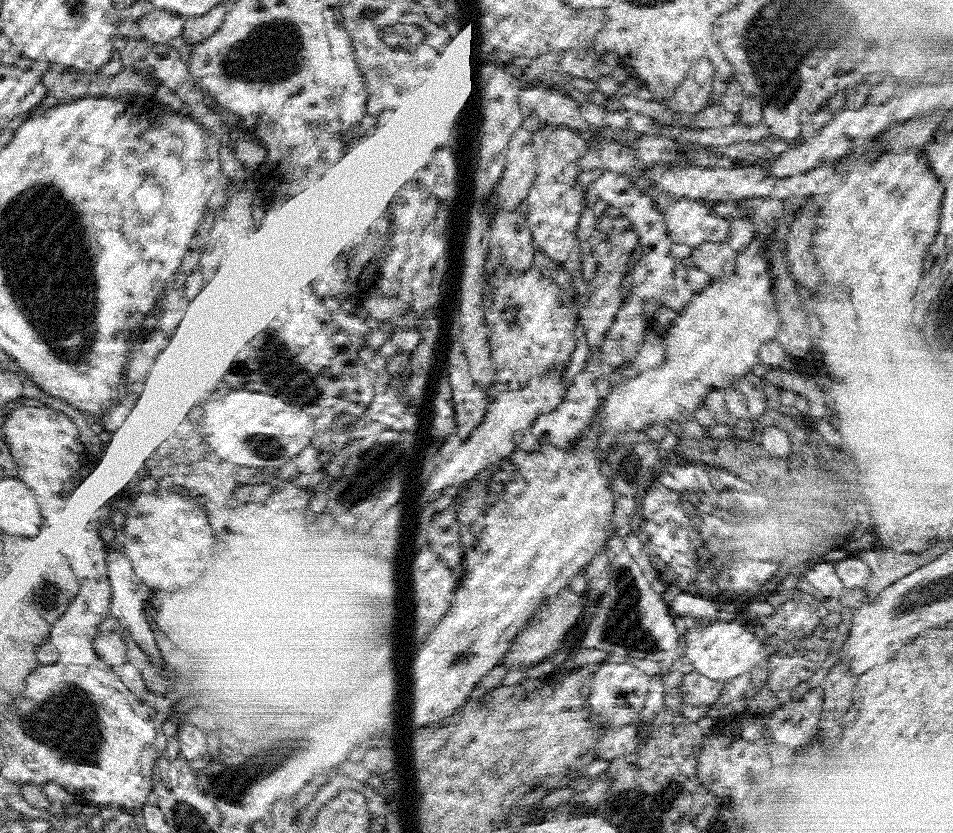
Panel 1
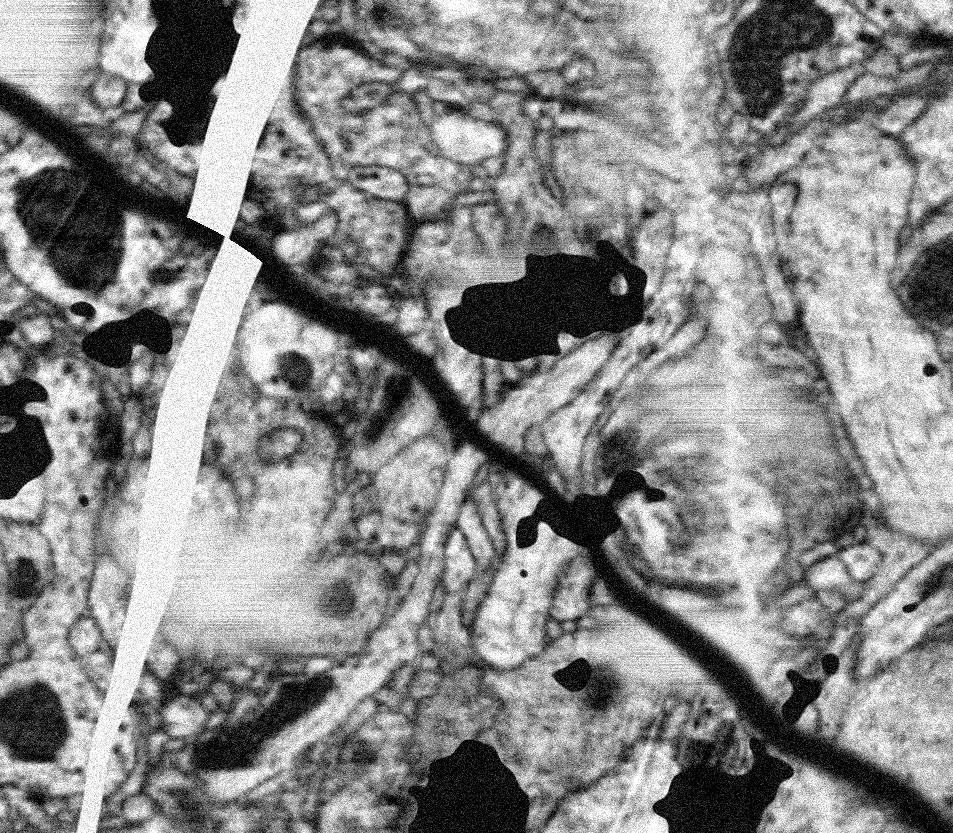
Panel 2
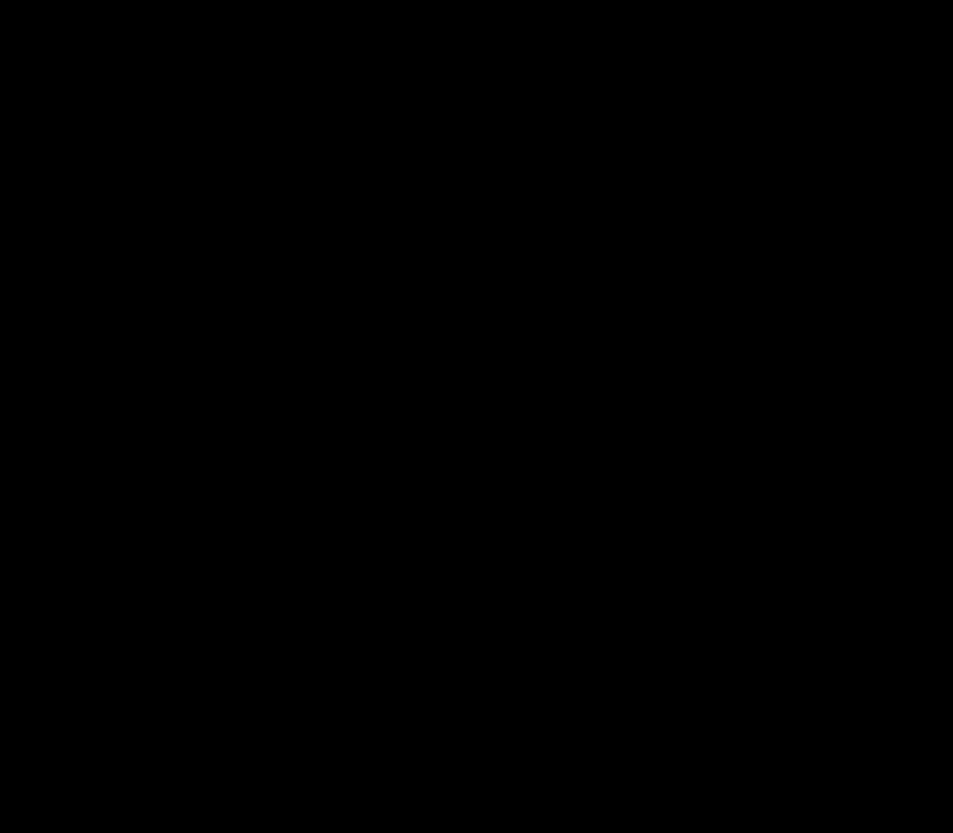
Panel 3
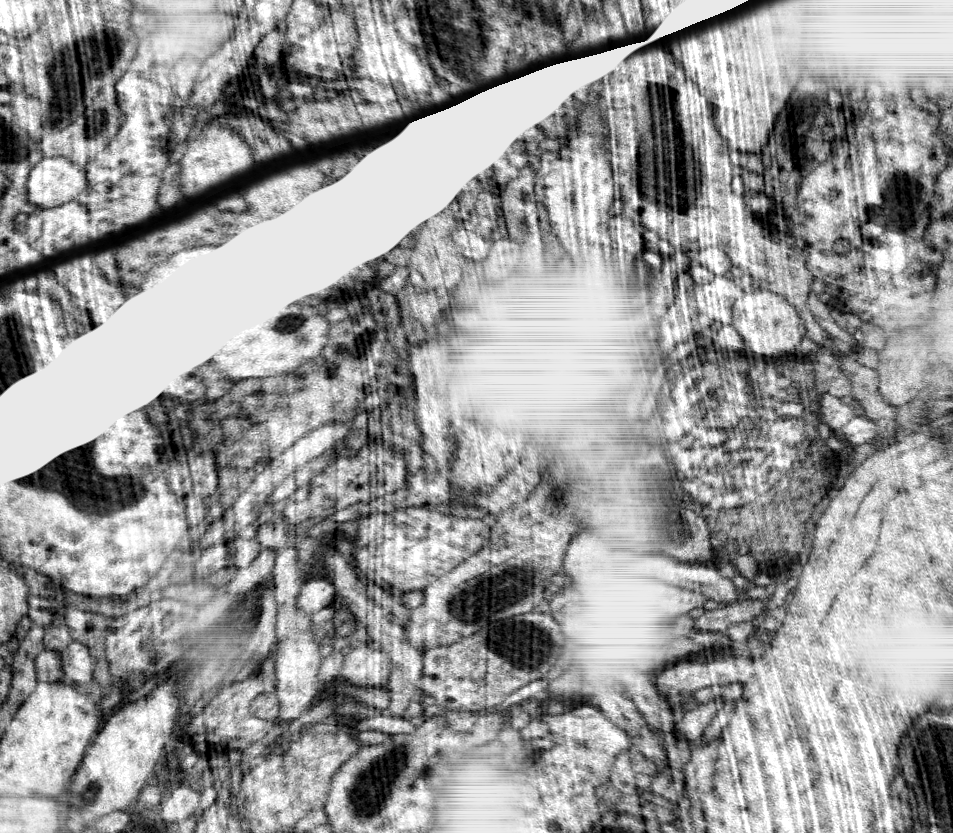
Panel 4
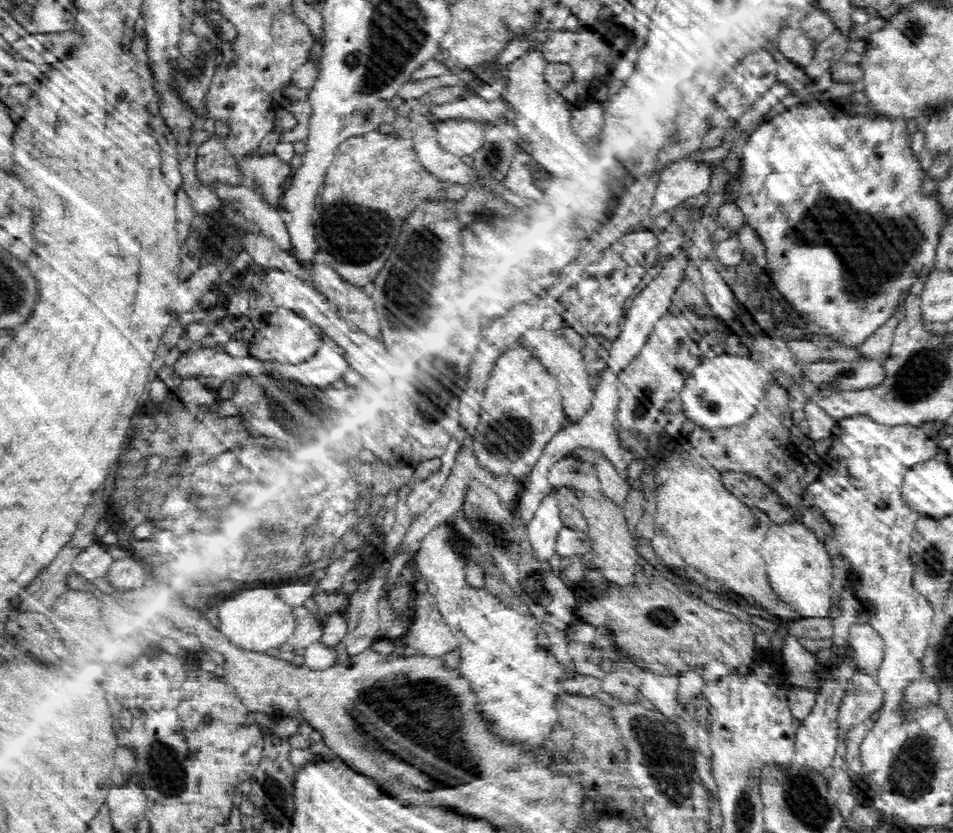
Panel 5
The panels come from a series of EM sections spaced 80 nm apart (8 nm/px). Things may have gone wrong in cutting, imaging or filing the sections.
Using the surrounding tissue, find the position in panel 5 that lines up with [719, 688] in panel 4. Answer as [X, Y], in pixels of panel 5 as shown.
[192, 270]

